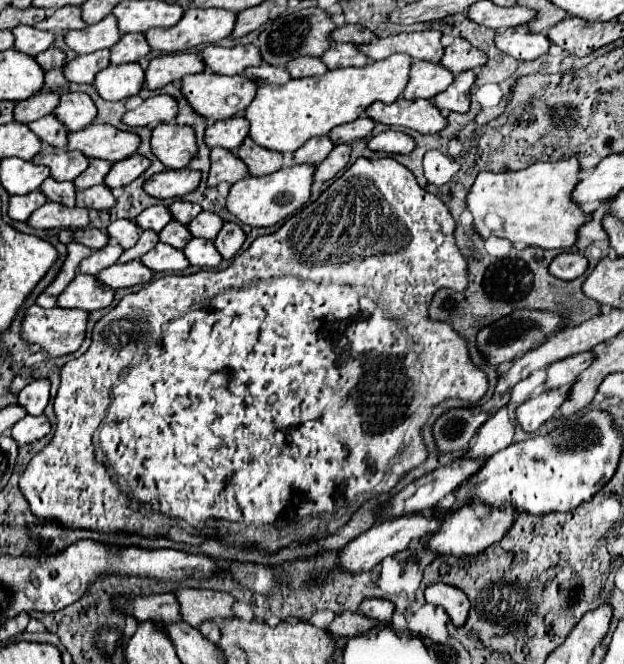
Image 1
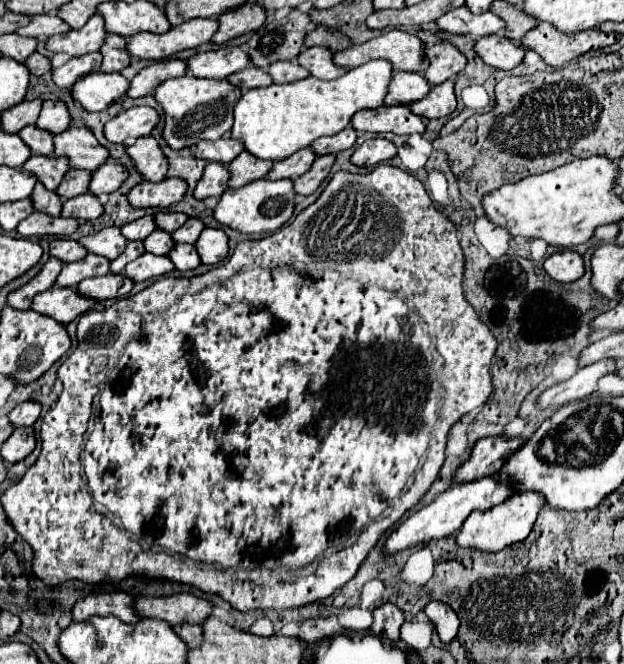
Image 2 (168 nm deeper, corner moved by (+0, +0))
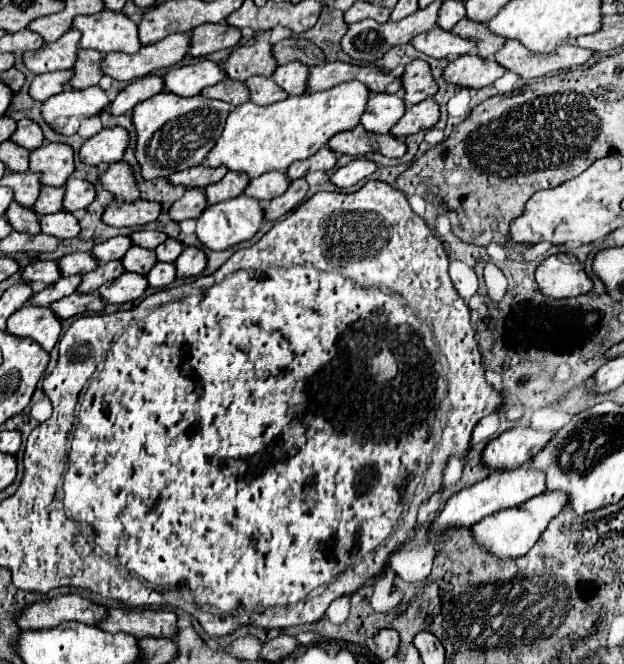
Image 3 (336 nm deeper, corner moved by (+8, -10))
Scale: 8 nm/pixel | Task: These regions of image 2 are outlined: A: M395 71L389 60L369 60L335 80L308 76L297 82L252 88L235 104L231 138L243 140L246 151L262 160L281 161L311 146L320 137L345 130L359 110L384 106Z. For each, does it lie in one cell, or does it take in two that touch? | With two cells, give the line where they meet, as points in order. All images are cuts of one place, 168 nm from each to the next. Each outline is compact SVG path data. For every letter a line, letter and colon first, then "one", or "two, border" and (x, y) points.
A: one

